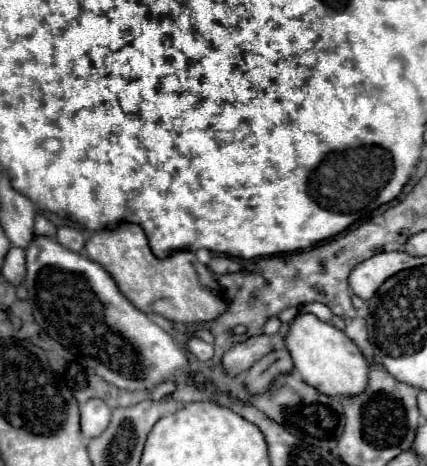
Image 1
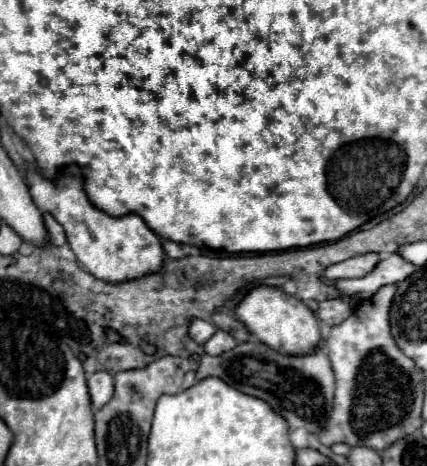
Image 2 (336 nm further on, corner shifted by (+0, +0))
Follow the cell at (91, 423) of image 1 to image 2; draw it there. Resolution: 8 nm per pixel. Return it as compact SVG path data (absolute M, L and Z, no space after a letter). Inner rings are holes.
M98 371L92 373L88 377L88 389L90 389L90 399L92 399L92 407L102 407L104 403L108 403L108 399L112 399L112 391L114 391L114 379L110 373L106 371Z

